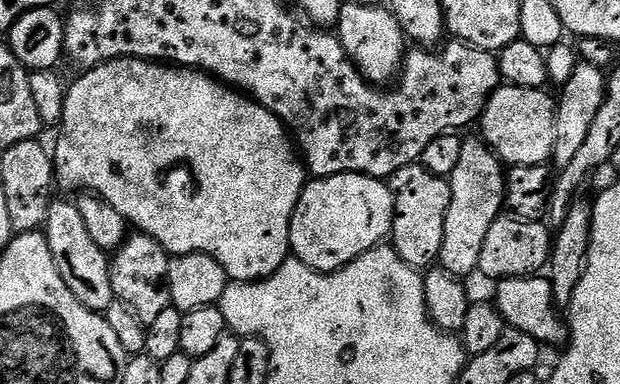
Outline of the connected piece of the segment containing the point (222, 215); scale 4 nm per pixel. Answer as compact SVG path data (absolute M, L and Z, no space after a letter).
M115 58L92 70L83 71L79 76L81 78L73 86L71 83L67 87L66 108L58 127L60 139L56 142L56 150L54 146L54 169L59 185L75 192L91 192L114 204L129 227L158 240L169 255L205 254L218 260L233 283L261 282L263 278L278 272L278 268L290 257L290 220L306 185L306 167L289 131L278 116L261 106L255 98L237 92L202 70L161 64L147 58Z

